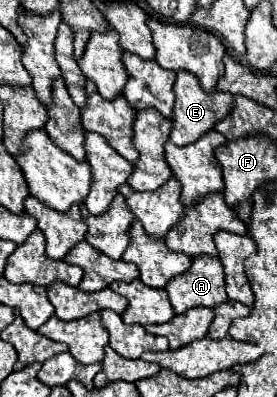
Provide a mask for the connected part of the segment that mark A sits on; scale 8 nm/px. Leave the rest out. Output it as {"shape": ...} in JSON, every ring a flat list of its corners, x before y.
{"shape":[[197,255,191,261,191,267,175,275,167,283,165,291,175,313,185,313,191,307,213,307,221,301,227,301,223,267,219,257]]}

